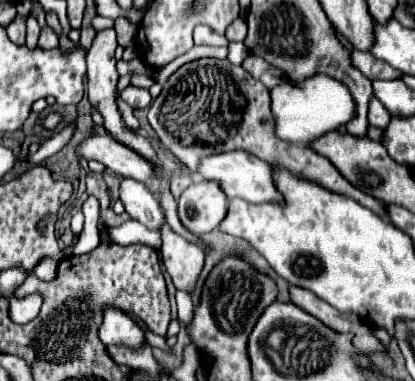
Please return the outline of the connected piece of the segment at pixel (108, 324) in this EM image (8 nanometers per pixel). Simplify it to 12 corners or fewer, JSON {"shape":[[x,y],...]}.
{"shape":[[103,307],[103,345],[145,343],[143,331],[117,307]]}

